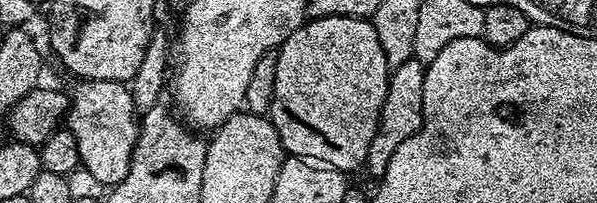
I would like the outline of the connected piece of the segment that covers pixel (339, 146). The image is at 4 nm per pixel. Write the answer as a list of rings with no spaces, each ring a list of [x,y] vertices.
[[[328,16],[327,18],[310,18],[302,23],[302,27],[288,40],[284,40],[276,51],[276,92],[272,96],[270,105],[269,120],[276,128],[276,132],[282,141],[282,149],[287,155],[304,158],[315,164],[321,164],[331,170],[351,172],[357,166],[361,167],[368,156],[368,148],[372,144],[372,136],[376,136],[376,128],[380,120],[380,112],[384,104],[384,96],[388,92],[390,83],[391,67],[384,56],[384,48],[380,48],[380,36],[376,36],[376,28],[373,21],[365,18],[349,18],[348,16]]]

